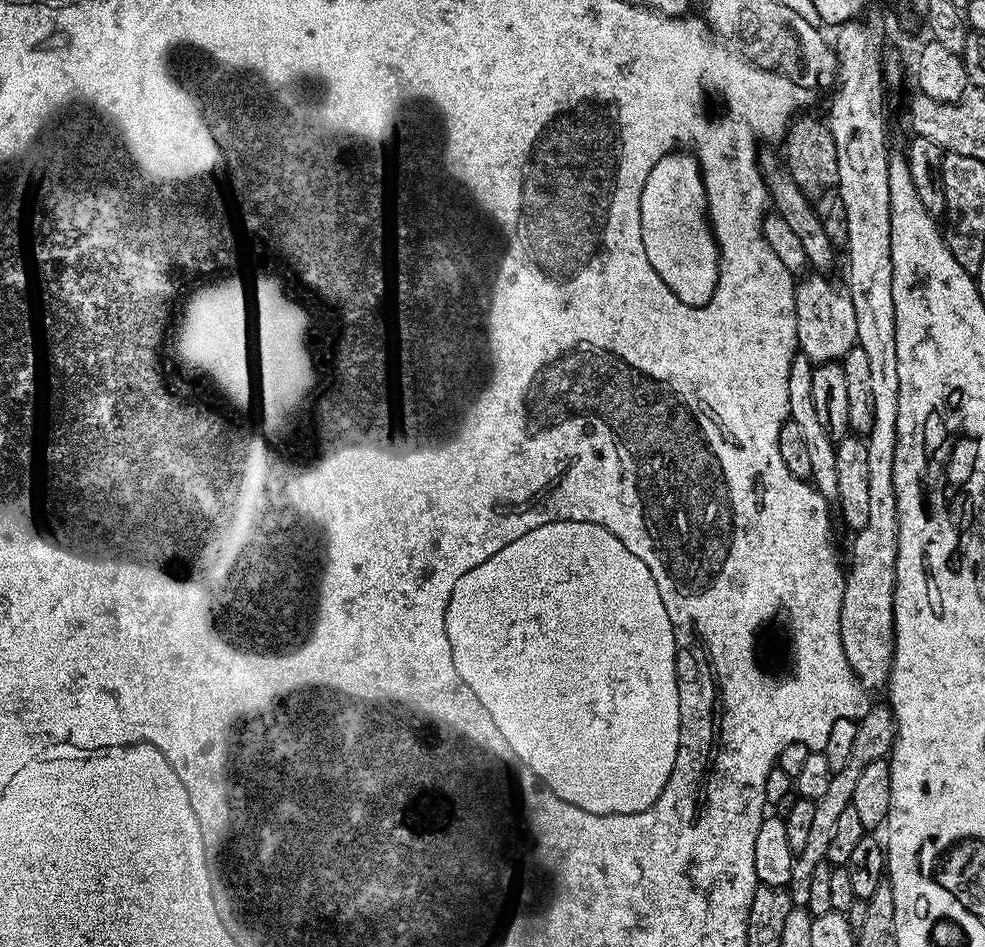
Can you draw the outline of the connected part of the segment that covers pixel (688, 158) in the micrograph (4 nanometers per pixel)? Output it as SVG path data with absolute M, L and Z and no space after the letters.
M690 152L664 155L651 168L639 196L642 242L647 261L684 305L705 308L718 284L719 243L710 230L708 195L702 166Z

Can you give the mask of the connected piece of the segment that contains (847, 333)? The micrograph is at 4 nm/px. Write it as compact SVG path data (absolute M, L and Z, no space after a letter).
M808 274L794 288L796 343L813 366L843 361L845 354L857 347L858 321L854 318L854 302L850 302L850 294L843 287L835 288L828 279L824 274Z

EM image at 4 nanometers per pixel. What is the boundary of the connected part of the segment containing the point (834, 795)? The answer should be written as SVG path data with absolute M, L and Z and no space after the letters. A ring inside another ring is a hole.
M873 703L872 708L866 710L862 719L856 721L850 758L846 758L846 766L842 766L842 770L833 772L830 778L830 787L827 788L826 794L822 794L822 798L816 800L814 818L810 825L810 834L806 846L793 859L790 882L786 886L788 893L792 896L793 905L807 905L810 898L810 874L814 874L818 862L822 862L827 857L830 842L833 840L835 832L838 831L838 817L842 815L842 810L846 810L846 806L852 802L854 782L858 782L858 774L862 774L862 770L866 770L866 766L870 766L870 762L885 759L891 753L892 744L895 740L896 719L887 703Z

